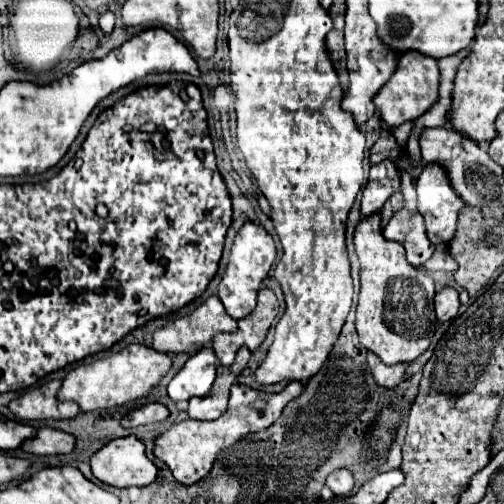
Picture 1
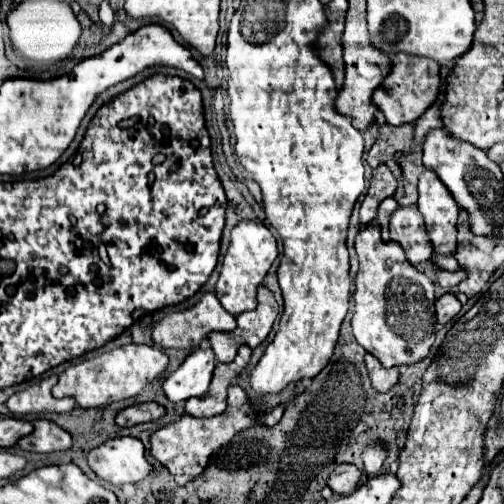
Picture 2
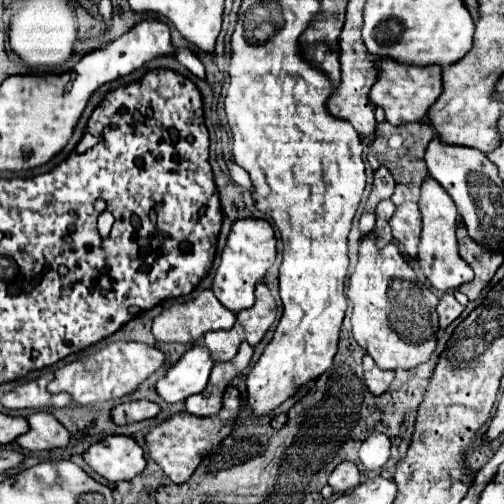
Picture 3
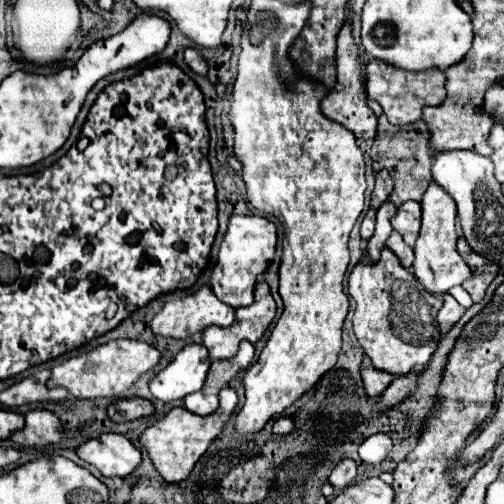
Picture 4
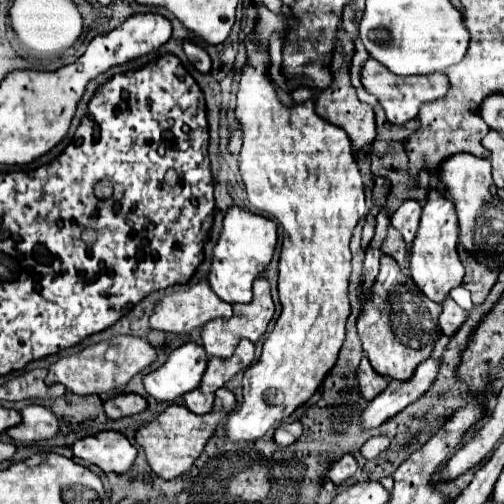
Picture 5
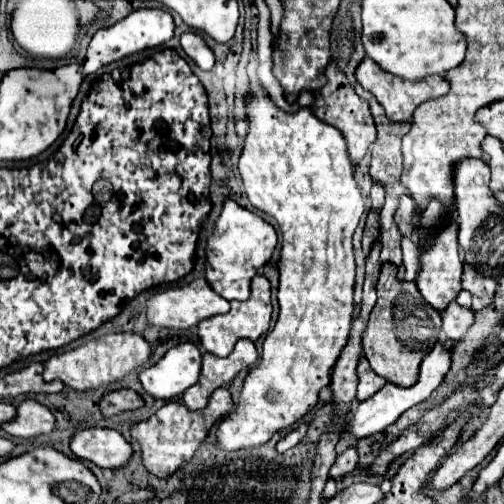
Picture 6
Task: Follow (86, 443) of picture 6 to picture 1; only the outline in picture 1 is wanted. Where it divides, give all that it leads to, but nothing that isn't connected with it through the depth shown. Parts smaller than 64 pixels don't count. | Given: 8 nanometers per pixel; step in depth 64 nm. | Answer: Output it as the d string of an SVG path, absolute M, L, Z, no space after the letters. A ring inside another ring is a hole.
M136 436L110 440L90 458L90 466L102 484L114 488L144 488L150 486L158 474L158 468L148 460L146 448Z

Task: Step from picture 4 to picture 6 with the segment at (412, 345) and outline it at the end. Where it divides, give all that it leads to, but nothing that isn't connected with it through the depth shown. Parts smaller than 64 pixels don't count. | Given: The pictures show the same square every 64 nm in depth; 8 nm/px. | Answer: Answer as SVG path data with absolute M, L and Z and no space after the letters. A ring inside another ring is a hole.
M382 264L378 278L378 300L370 312L368 326L362 336L364 354L376 374L398 386L412 386L428 348L440 338L440 312L432 308L418 292L414 282L398 280L394 264Z

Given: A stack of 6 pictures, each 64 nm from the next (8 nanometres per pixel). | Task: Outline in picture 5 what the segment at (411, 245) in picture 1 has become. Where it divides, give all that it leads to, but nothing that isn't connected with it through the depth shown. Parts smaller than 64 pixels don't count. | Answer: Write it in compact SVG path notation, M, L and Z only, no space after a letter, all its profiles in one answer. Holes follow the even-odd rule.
M406 200L394 214L392 214L392 226L402 234L406 244L412 244L416 230L418 230L418 220L420 220L422 206L416 200Z

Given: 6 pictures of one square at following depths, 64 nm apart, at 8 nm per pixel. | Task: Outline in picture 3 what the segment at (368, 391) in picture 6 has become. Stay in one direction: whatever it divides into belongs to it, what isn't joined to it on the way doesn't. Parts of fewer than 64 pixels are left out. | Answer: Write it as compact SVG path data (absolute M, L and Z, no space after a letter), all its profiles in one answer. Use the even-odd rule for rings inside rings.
M366 354L364 356L364 380L366 380L366 386L372 394L384 394L392 380L394 380L394 372L384 372L382 368L376 368L376 362Z

